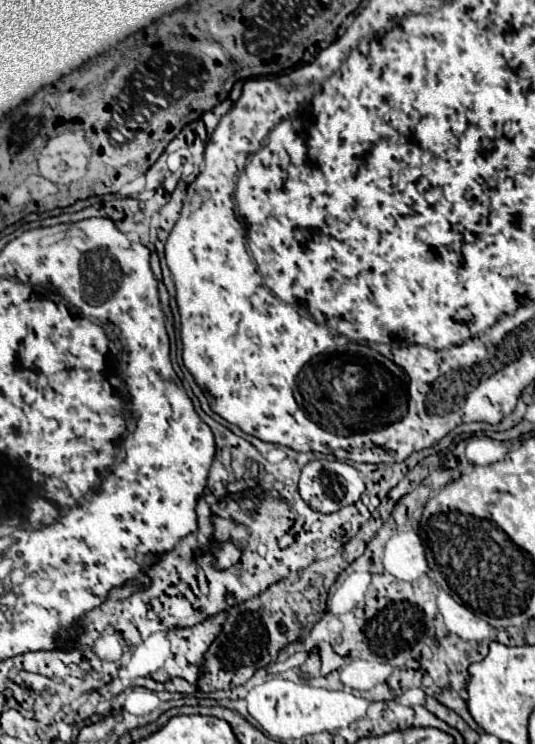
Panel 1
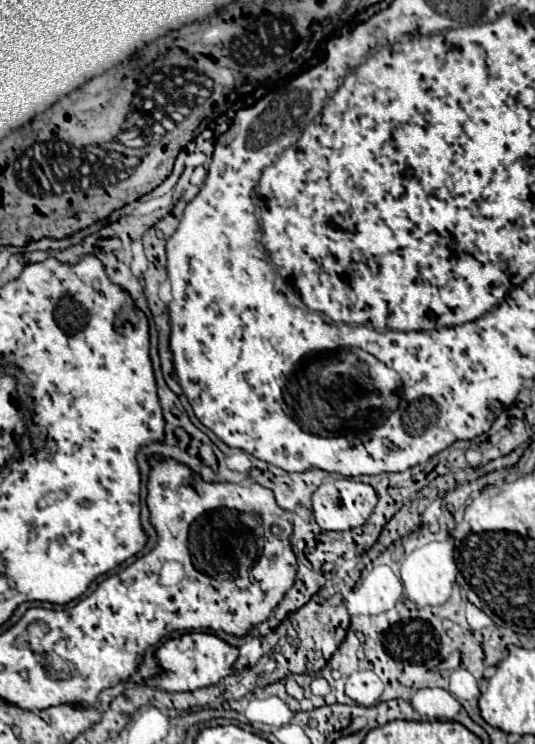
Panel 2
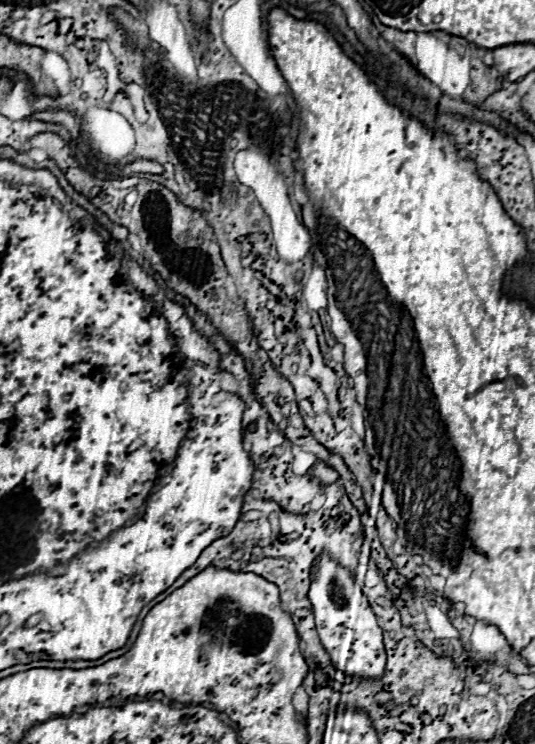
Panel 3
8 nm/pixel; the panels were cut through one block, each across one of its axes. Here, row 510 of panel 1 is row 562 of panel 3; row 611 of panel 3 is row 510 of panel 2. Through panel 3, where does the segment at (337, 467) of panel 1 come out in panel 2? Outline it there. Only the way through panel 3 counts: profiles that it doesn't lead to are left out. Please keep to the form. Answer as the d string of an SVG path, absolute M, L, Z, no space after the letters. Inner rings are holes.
M340 478L334 482L324 482L318 486L318 490L312 494L312 508L314 508L314 516L316 522L322 530L350 530L356 526L362 526L368 516L372 514L374 506L376 506L378 498L376 492L370 484L352 480L352 478Z

